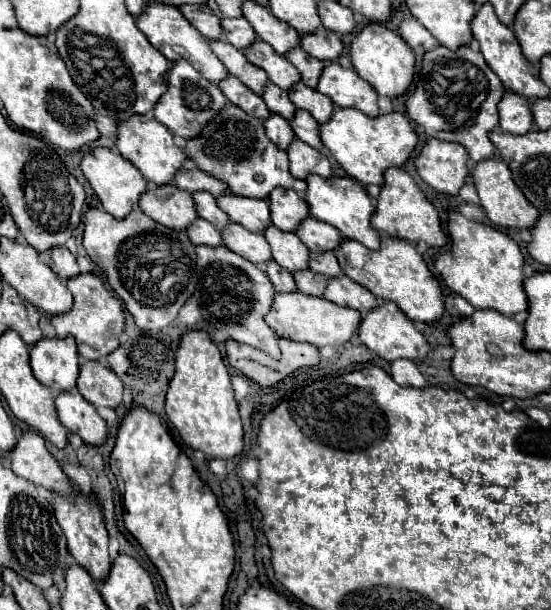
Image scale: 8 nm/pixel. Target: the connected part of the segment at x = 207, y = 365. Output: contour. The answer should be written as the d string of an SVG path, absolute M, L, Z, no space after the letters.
M202 330L186 332L180 340L176 374L170 380L166 394L166 414L182 440L190 448L204 452L210 460L232 460L244 450L244 430L238 414L238 402L234 400L230 374L222 362L218 346Z

